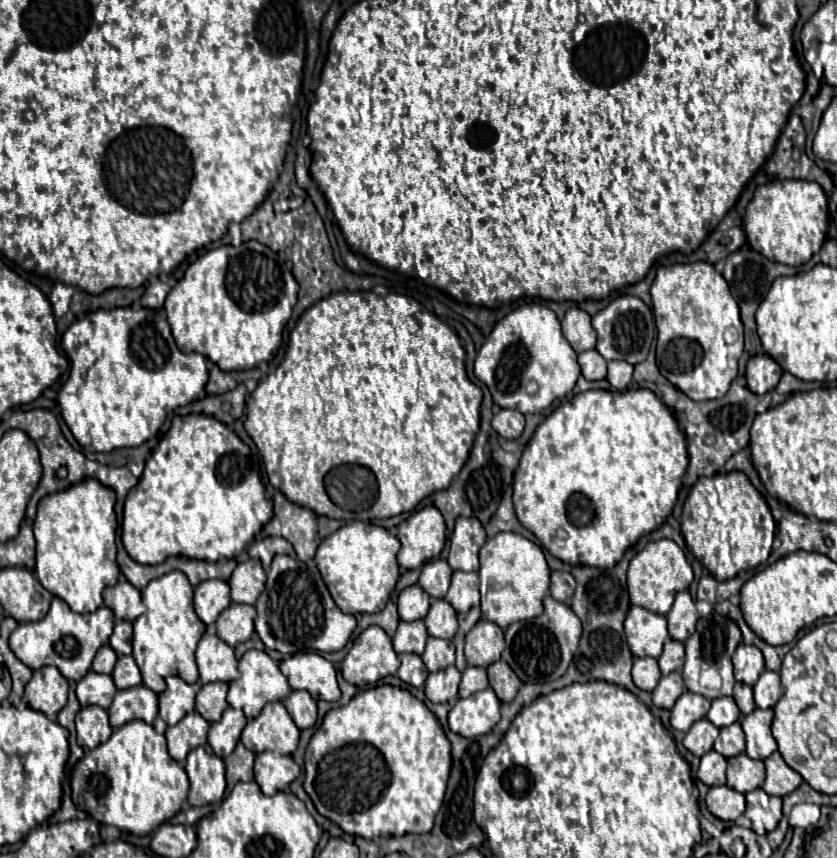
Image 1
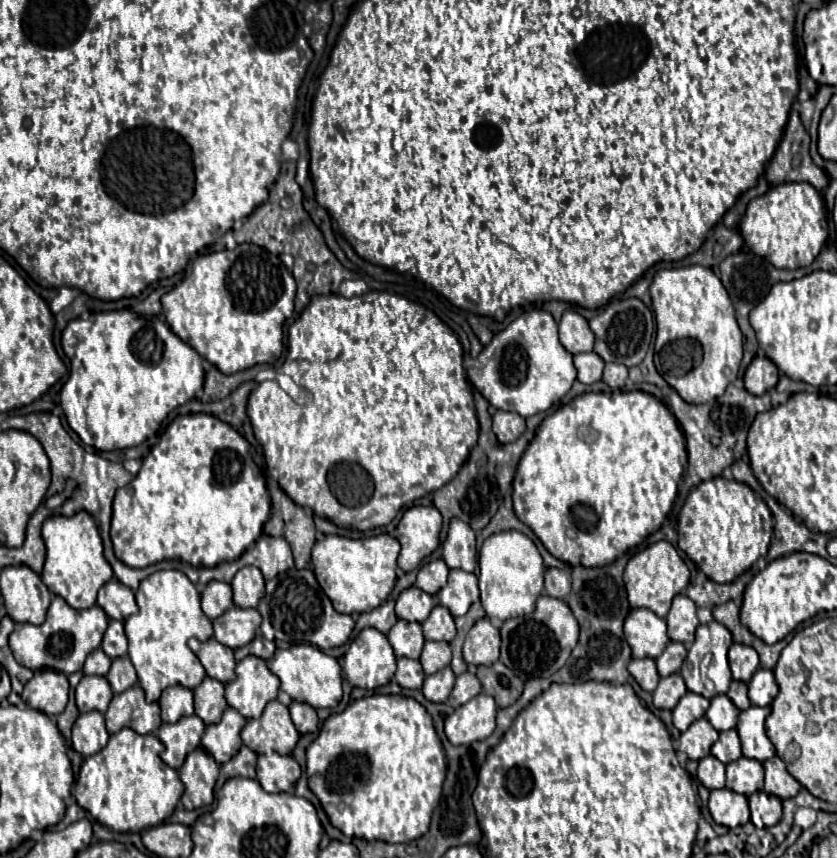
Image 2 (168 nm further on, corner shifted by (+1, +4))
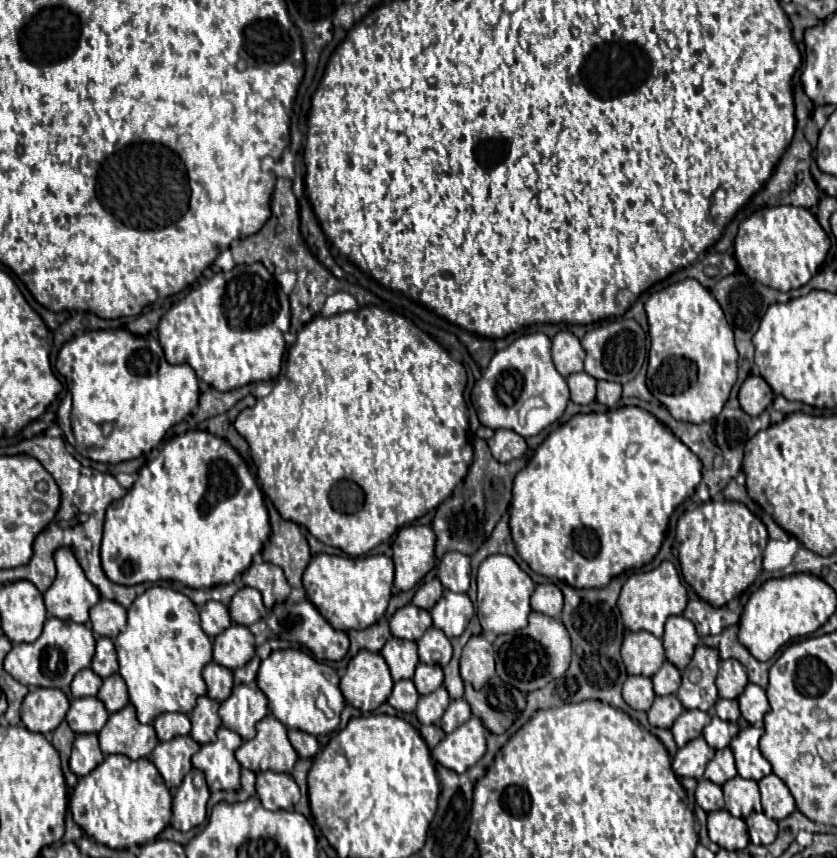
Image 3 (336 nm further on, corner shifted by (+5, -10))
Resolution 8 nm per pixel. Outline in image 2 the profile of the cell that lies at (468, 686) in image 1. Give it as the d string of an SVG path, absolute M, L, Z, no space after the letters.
M464 671L462 675L456 677L456 685L454 685L452 693L450 693L448 703L450 703L452 707L462 705L462 703L470 701L472 697L476 697L480 691L482 691L482 685L480 685L476 673L472 673L472 671Z

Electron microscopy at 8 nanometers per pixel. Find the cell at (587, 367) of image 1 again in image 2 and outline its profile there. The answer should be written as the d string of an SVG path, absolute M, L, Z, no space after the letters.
M594 351L574 355L574 365L576 365L576 369L578 369L578 381L590 385L590 383L602 379L604 361L602 361L602 357L596 355Z

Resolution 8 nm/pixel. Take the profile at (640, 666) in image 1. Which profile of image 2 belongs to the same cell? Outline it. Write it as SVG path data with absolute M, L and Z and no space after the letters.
M650 657L632 659L628 665L628 671L644 691L654 691L658 681L660 681L660 675L656 671L656 661Z

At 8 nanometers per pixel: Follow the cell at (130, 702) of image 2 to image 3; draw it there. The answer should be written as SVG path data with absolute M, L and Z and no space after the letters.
M132 705L112 713L98 737L104 755L126 755L132 761L148 757L158 745L154 727L142 725L136 719L136 709Z

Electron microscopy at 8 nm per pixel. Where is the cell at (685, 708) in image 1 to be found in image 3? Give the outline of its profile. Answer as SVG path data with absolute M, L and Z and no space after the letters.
M684 711L680 715L680 719L676 719L676 723L672 725L672 735L678 747L684 747L688 741L696 739L702 735L702 729L710 723L710 715L704 711Z

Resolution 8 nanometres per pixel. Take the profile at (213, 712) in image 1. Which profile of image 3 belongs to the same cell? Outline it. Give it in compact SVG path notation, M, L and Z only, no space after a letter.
M204 695L204 697L198 699L198 705L188 715L190 721L192 721L190 737L196 739L196 743L204 745L204 743L210 743L212 739L216 739L216 731L220 727L218 707L220 707L218 701Z

